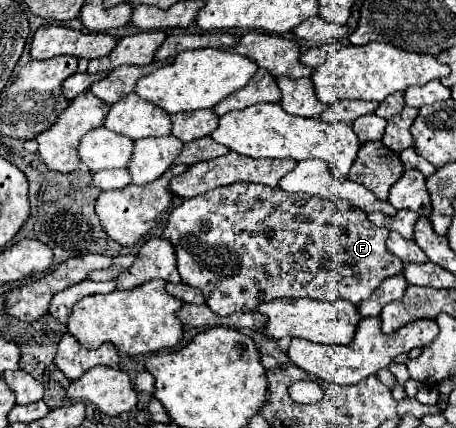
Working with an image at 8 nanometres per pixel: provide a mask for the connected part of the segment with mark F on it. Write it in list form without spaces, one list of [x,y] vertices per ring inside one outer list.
[[[236,183],[236,185],[226,185],[226,187],[218,187],[214,191],[208,191],[200,197],[192,197],[186,199],[182,205],[178,205],[166,223],[166,229],[162,233],[164,239],[168,239],[174,249],[176,249],[176,257],[178,257],[178,273],[182,277],[182,283],[190,285],[190,287],[198,287],[202,291],[202,295],[206,295],[206,305],[218,313],[218,315],[232,315],[232,313],[246,313],[246,311],[254,311],[260,303],[270,301],[274,297],[310,297],[310,299],[328,299],[328,301],[336,301],[336,299],[348,299],[350,303],[360,303],[364,299],[368,299],[372,295],[372,291],[388,277],[402,273],[404,263],[402,259],[398,259],[394,253],[388,251],[386,247],[386,239],[388,239],[388,229],[386,227],[376,227],[368,215],[364,211],[358,211],[358,207],[352,207],[350,203],[334,203],[334,201],[326,201],[326,199],[318,199],[318,197],[310,197],[310,195],[294,195],[294,193],[286,193],[280,187],[266,187],[260,183]]]

